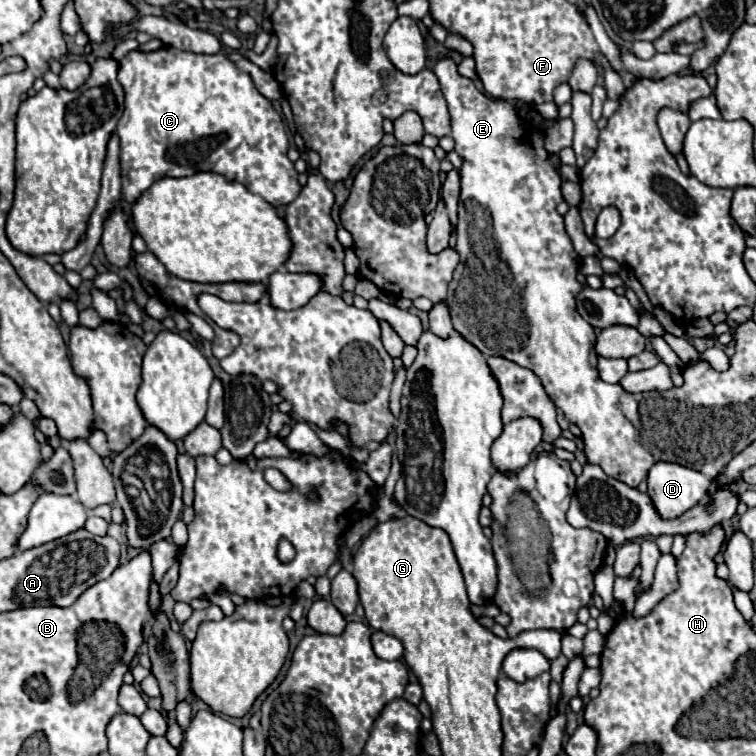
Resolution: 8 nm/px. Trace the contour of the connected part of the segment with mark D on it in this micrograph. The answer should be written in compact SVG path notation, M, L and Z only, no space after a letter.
M657 462L647 476L647 494L659 516L673 520L697 506L707 494L709 484L711 480L697 470L671 462Z

